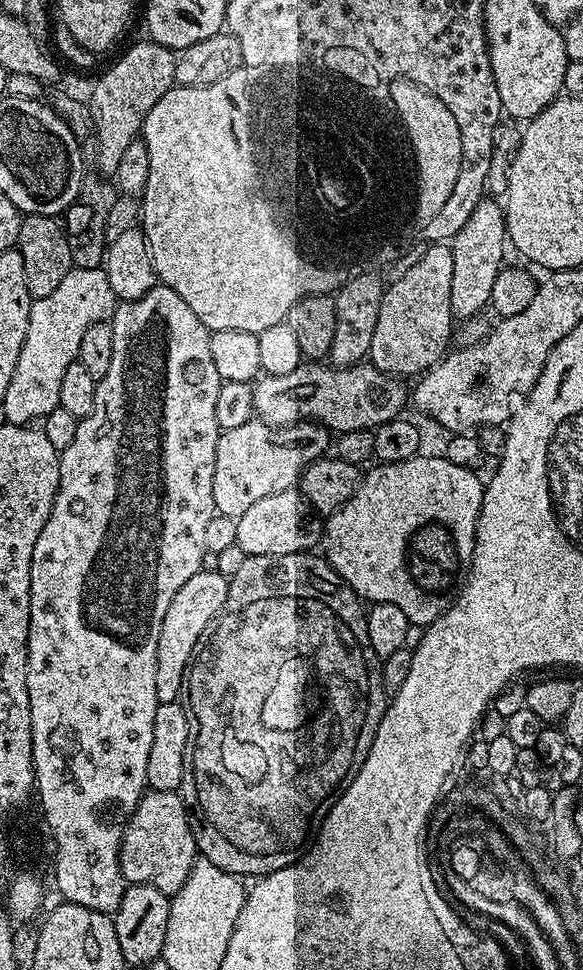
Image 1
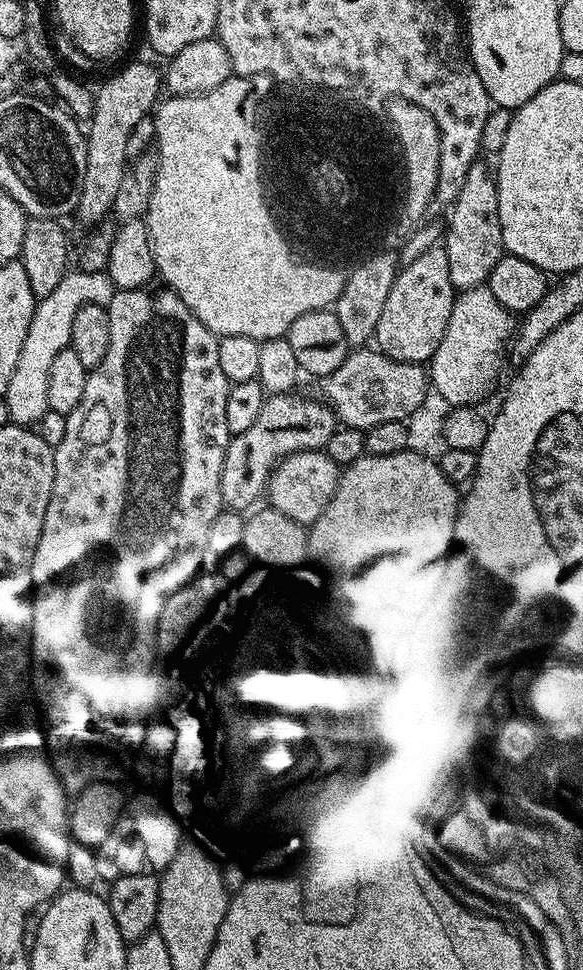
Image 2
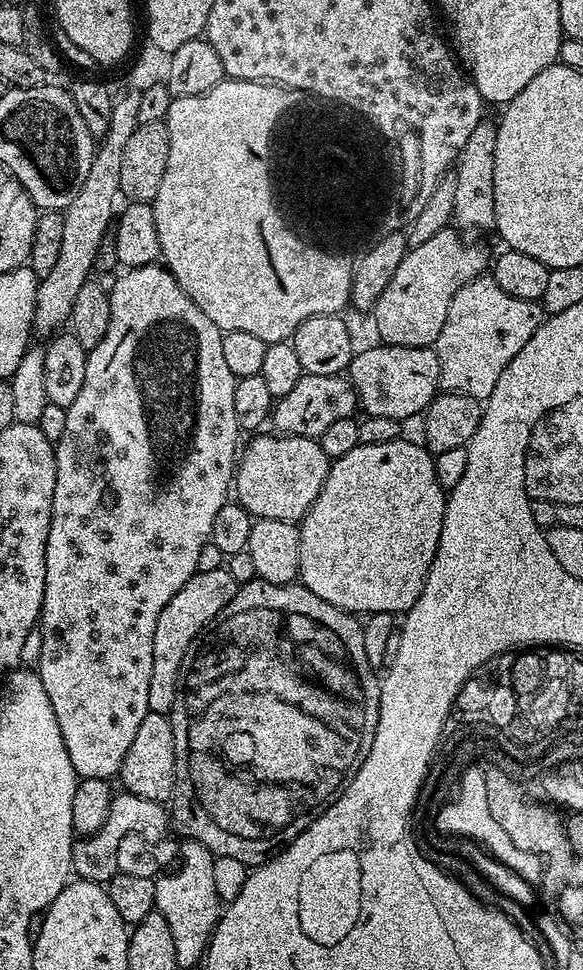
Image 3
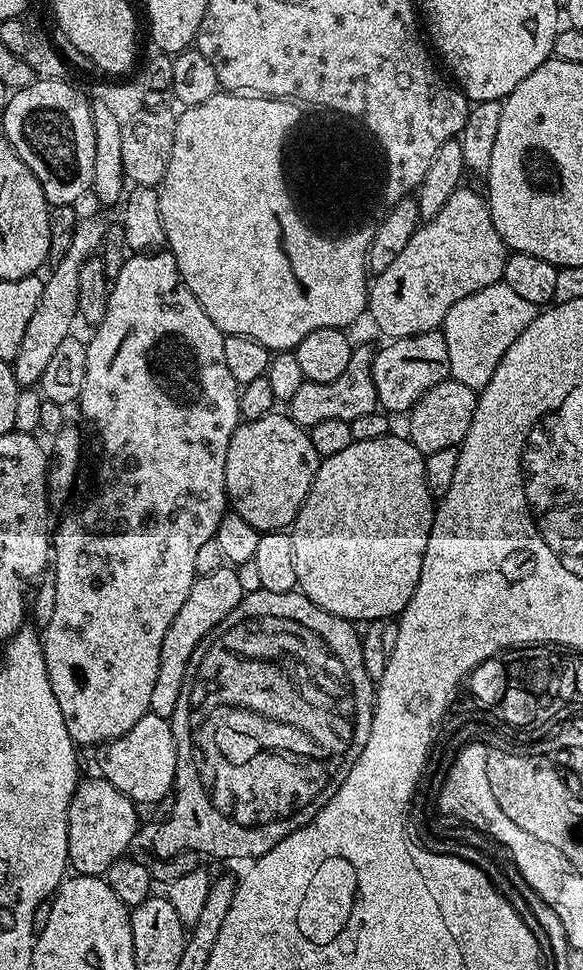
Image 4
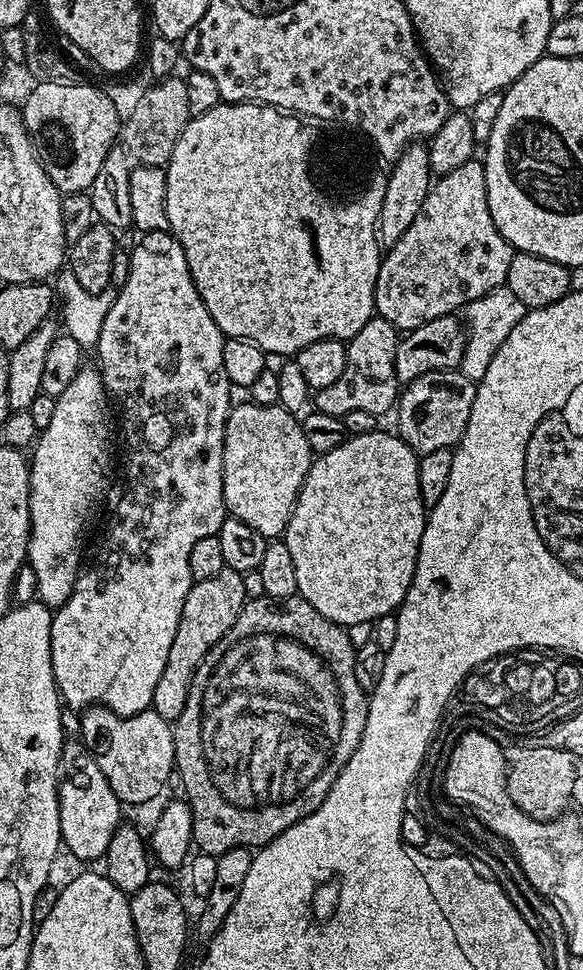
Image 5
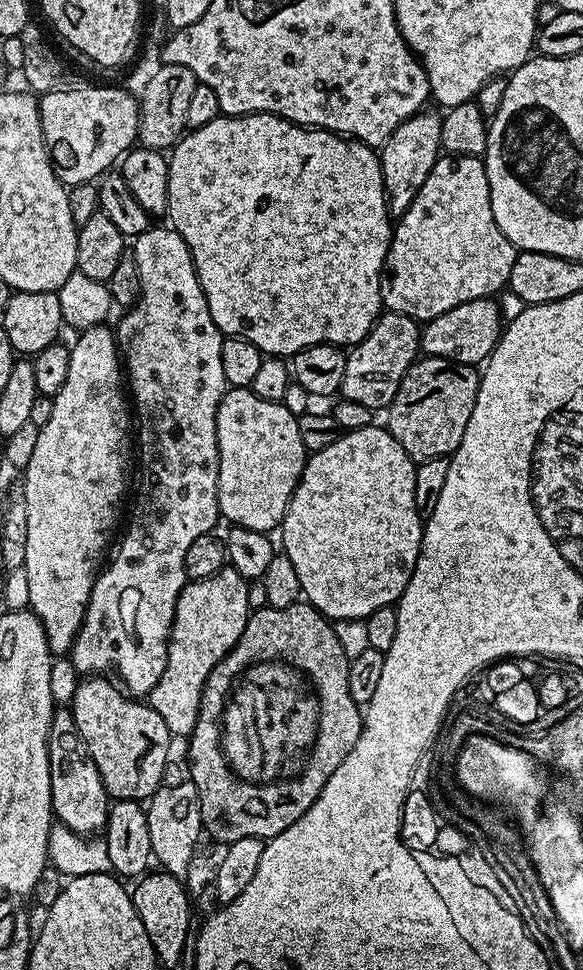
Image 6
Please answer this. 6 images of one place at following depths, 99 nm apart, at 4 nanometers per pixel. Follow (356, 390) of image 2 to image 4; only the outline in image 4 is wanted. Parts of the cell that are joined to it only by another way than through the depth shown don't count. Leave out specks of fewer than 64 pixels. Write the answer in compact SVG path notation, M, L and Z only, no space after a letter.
M443 331L423 332L413 336L397 336L389 348L372 357L372 377L377 405L385 413L411 413L420 399L434 386L451 377L450 357Z

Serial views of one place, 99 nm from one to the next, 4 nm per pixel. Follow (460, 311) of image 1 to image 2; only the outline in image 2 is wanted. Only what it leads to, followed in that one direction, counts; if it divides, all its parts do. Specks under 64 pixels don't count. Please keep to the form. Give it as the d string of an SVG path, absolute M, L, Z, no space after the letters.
M477 162L470 166L470 170L466 174L466 182L462 186L462 190L458 192L458 198L452 203L450 211L447 213L448 228L446 224L446 231L442 236L442 247L446 253L446 262L450 266L450 282L453 289L463 290L468 288L478 287L480 285L487 285L490 278L490 270L494 270L494 266L498 266L498 262L505 256L504 243L502 242L502 222L498 218L498 190L496 189L496 174L491 167L488 168L483 162Z

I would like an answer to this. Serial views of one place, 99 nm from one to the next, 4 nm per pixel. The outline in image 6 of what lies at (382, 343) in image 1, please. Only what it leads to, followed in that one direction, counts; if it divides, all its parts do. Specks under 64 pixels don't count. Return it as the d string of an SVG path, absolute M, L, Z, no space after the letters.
M441 155L414 202L395 221L380 278L383 307L427 322L462 302L495 297L507 285L517 251L494 222L483 159Z

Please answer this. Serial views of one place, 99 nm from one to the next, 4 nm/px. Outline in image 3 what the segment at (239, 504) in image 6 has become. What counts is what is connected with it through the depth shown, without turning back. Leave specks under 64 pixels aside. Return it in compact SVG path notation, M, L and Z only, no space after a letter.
M256 434L248 449L243 449L234 473L234 496L257 520L278 518L299 522L310 510L322 490L328 473L329 458L311 436Z

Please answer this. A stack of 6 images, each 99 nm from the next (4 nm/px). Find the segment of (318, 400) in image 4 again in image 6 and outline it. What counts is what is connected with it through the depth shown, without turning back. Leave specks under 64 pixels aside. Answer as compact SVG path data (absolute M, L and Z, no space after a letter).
M381 311L374 326L362 338L362 342L351 345L346 358L346 374L342 377L339 395L350 402L358 402L373 410L387 409L394 394L398 394L398 386L406 374L406 370L421 355L421 325L406 314Z

